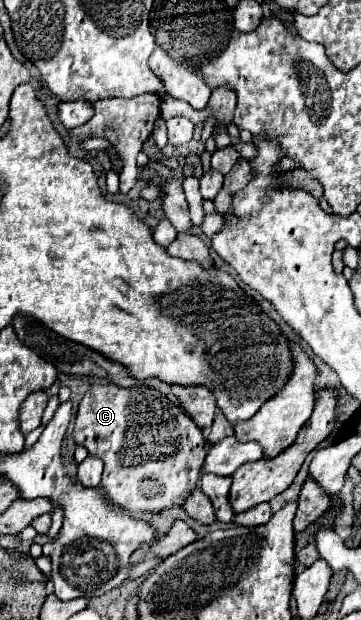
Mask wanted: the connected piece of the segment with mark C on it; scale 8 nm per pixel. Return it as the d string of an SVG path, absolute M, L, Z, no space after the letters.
M91 385L79 403L73 441L105 465L101 489L109 501L129 513L161 513L183 505L197 489L205 461L205 439L191 417L151 387L125 389Z

